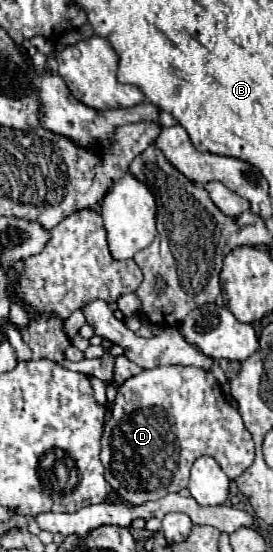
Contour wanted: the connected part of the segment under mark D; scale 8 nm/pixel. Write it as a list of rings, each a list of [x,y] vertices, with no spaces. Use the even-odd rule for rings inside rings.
[[[158,366],[144,370],[118,386],[118,396],[112,402],[112,412],[100,438],[100,460],[106,468],[106,482],[124,502],[142,506],[150,500],[160,500],[166,494],[180,492],[188,486],[190,466],[202,454],[214,458],[230,480],[238,478],[254,462],[252,436],[244,428],[238,410],[224,398],[212,372],[194,366]]]

